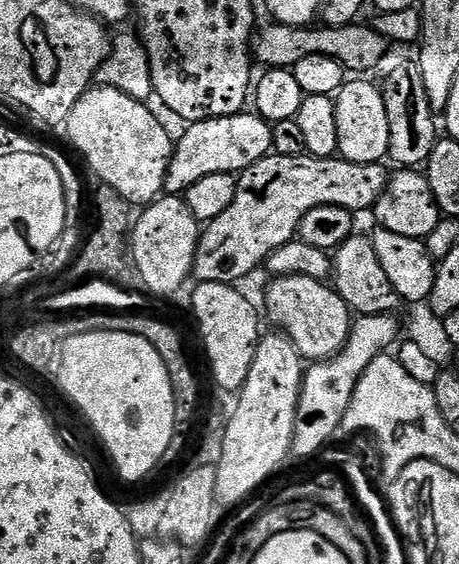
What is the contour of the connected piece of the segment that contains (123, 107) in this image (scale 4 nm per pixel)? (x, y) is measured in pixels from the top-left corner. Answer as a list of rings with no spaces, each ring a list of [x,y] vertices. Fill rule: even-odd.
[[[96,85],[74,105],[66,124],[69,141],[88,162],[89,169],[100,178],[99,182],[110,189],[118,189],[118,193],[122,193],[122,197],[126,197],[126,201],[133,205],[147,205],[161,198],[167,167],[173,155],[173,136],[168,136],[167,129],[148,106],[147,102],[130,97],[118,89]]]

